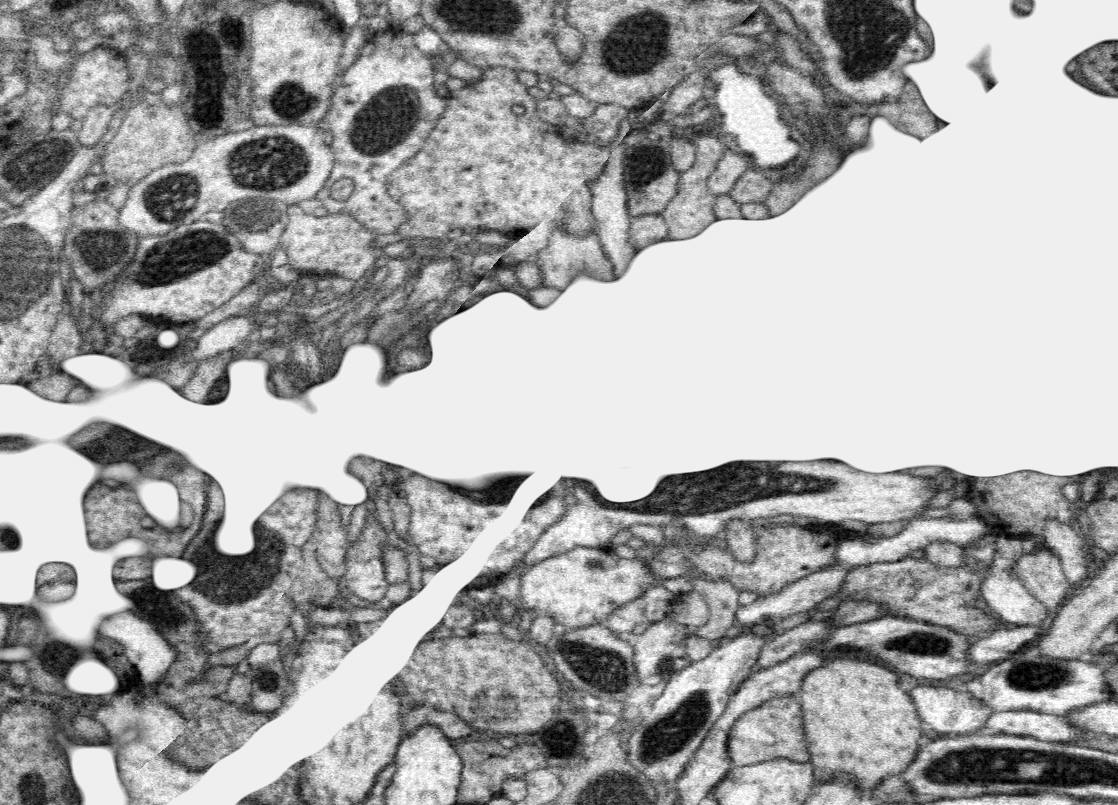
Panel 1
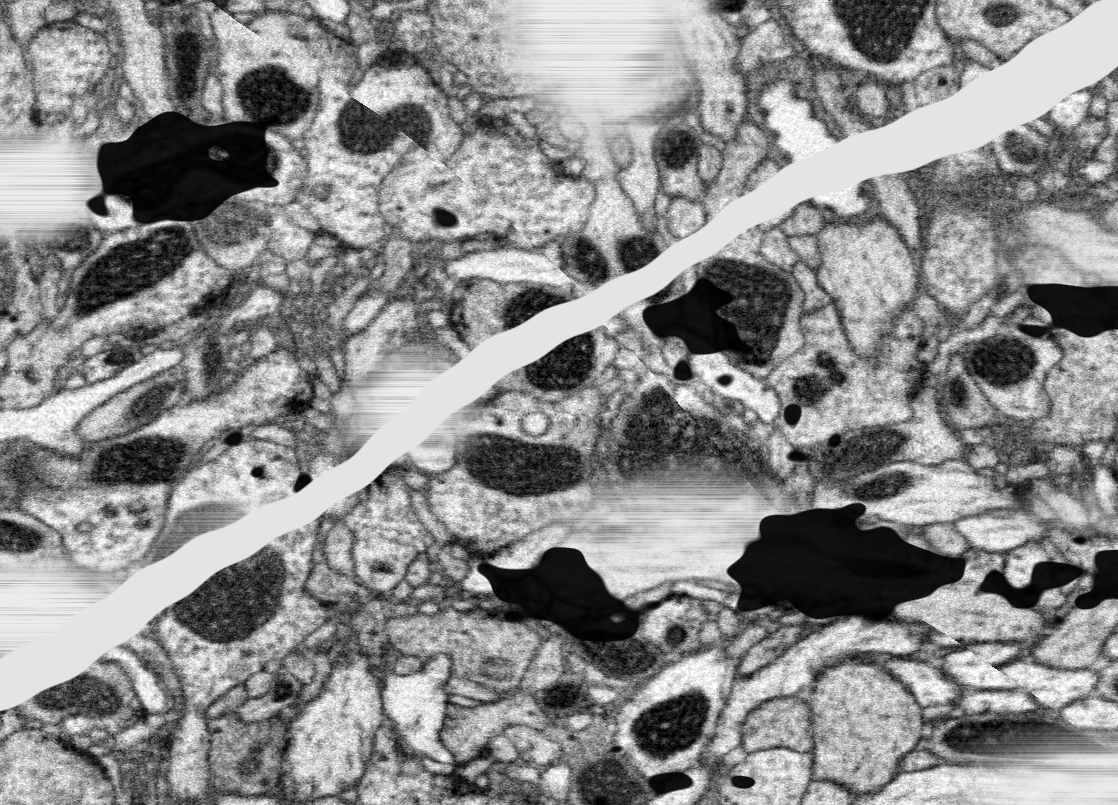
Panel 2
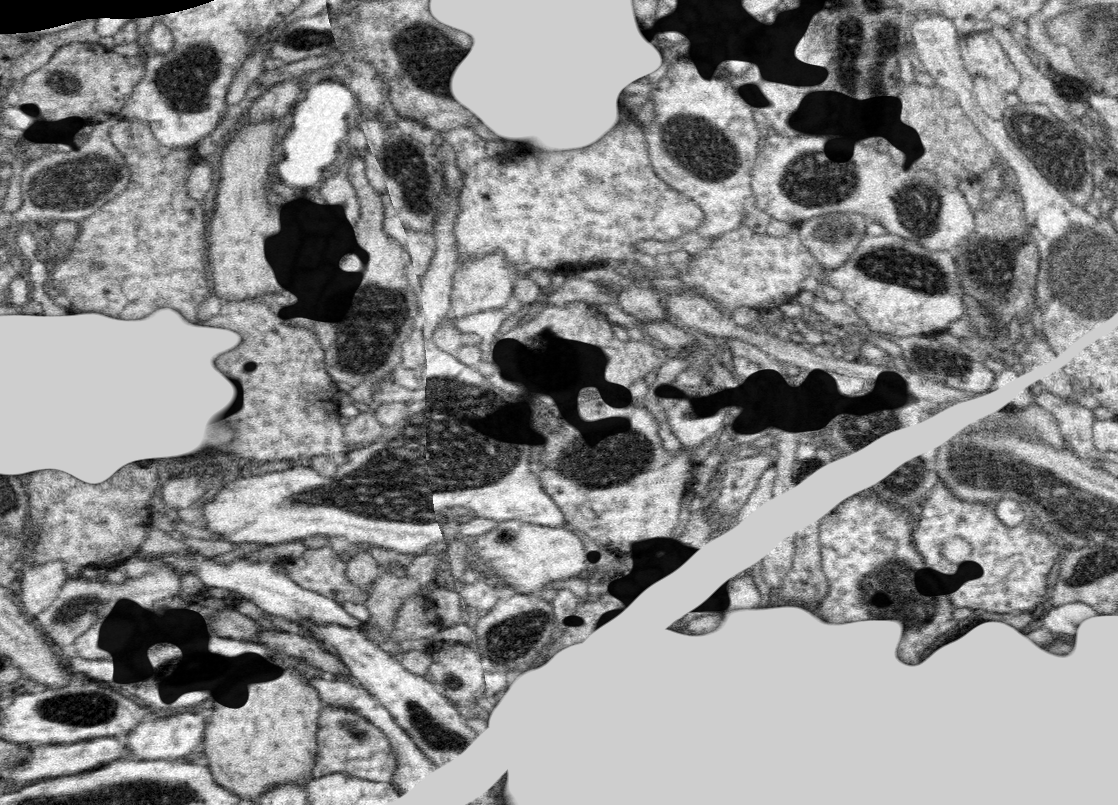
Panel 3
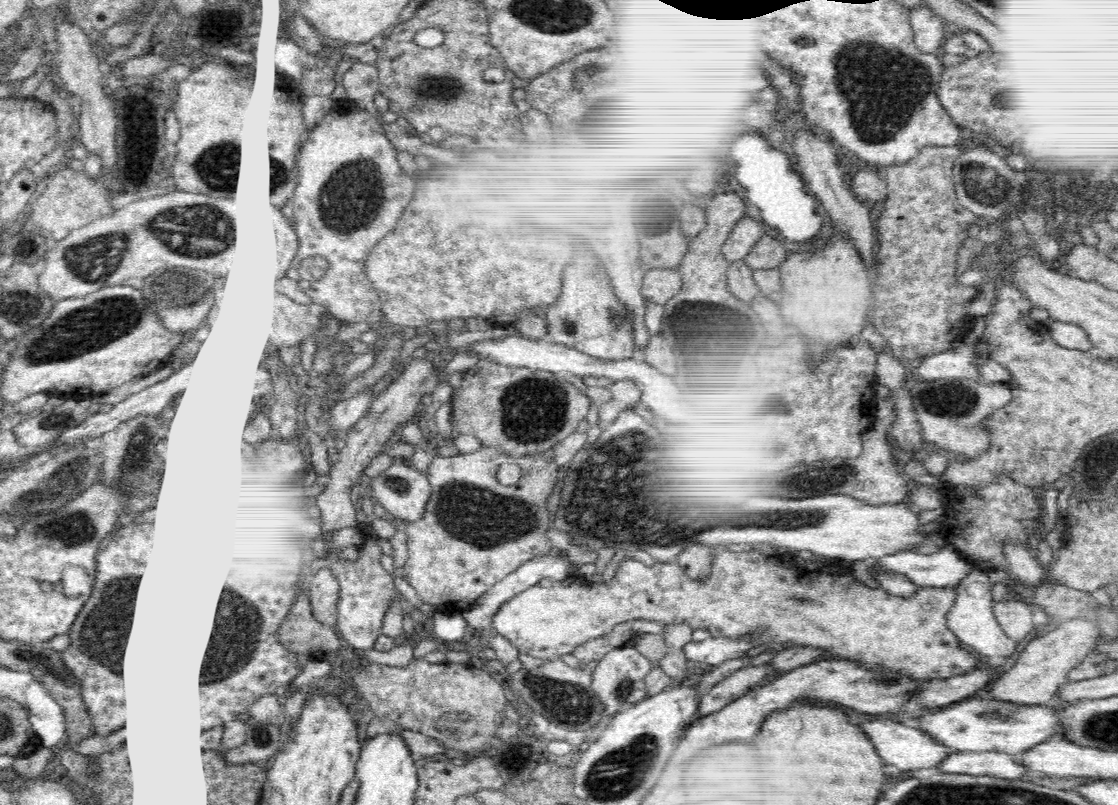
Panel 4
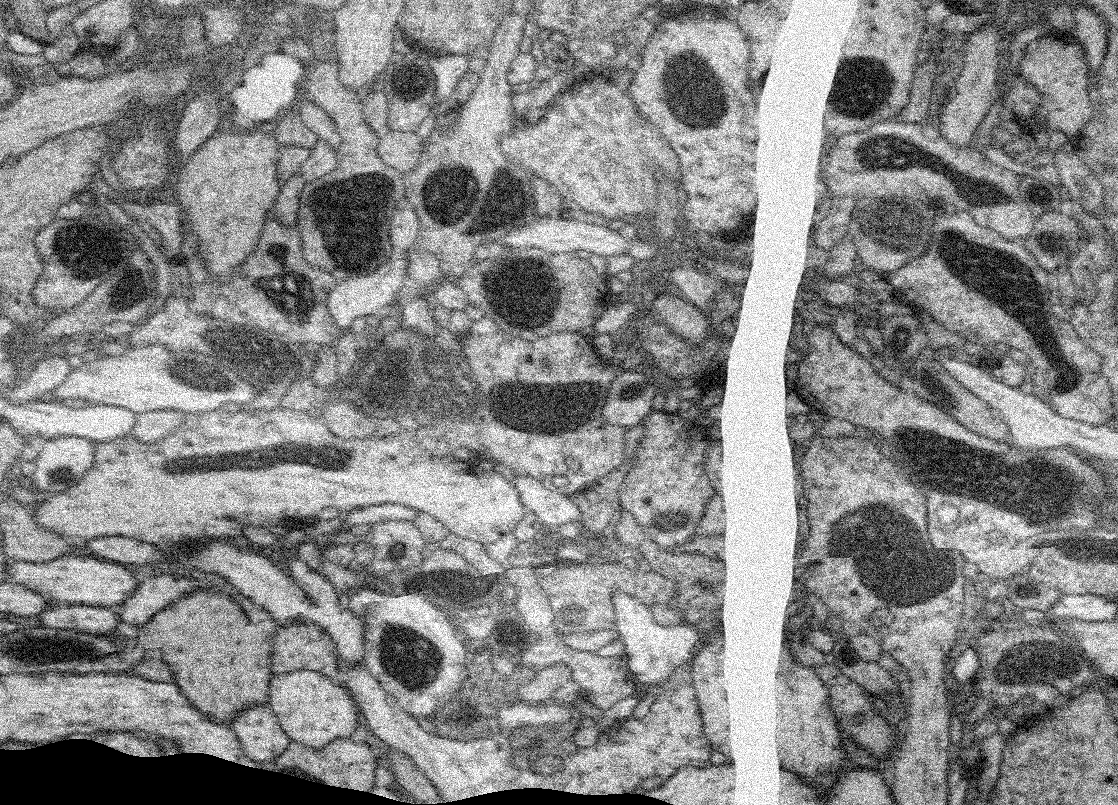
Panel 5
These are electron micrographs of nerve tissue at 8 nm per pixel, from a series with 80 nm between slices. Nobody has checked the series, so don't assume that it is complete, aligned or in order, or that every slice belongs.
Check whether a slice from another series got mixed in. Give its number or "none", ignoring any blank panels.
none

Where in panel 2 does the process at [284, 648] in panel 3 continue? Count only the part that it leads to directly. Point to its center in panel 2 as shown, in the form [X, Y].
[763, 653]

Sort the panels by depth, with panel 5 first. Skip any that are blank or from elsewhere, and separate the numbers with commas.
5, 2, 4, 1, 3

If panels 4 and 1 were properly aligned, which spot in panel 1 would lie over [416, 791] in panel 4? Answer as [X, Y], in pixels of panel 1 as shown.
[460, 772]

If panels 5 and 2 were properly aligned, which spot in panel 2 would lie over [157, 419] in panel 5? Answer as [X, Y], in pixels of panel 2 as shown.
[939, 527]

